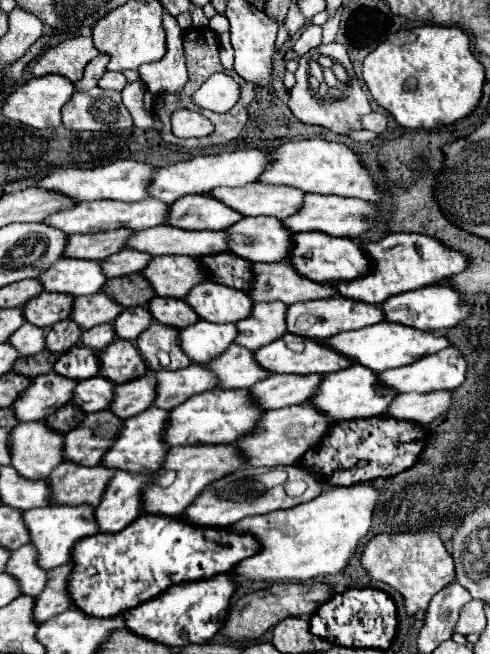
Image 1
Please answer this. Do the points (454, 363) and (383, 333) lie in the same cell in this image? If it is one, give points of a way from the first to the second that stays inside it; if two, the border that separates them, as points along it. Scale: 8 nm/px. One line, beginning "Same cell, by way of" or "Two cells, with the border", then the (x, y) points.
Two cells, with the border (377, 373), (392, 368), (399, 368), (400, 366), (407, 366), (424, 356), (436, 354), (436, 352), (440, 352), (440, 350), (448, 348), (450, 345)

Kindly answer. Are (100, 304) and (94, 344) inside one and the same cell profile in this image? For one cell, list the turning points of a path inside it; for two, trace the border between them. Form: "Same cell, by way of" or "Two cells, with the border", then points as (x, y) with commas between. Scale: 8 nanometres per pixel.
Two cells, with the border (83, 331), (89, 330), (90, 328), (94, 328), (94, 326), (99, 326), (100, 324), (113, 323)

